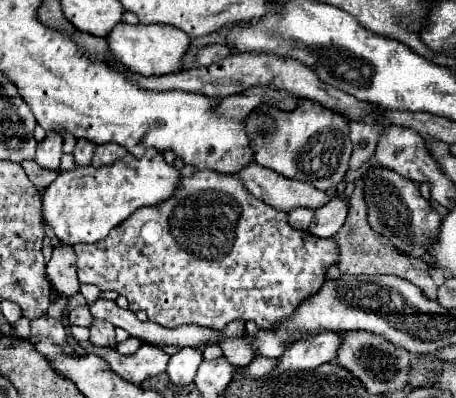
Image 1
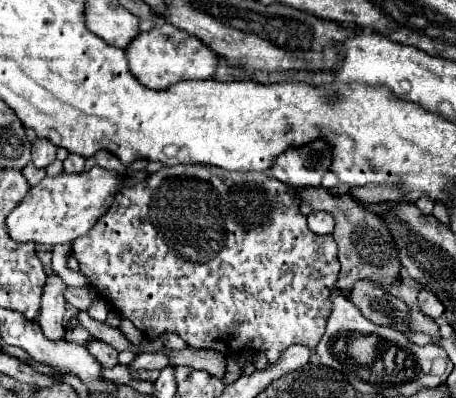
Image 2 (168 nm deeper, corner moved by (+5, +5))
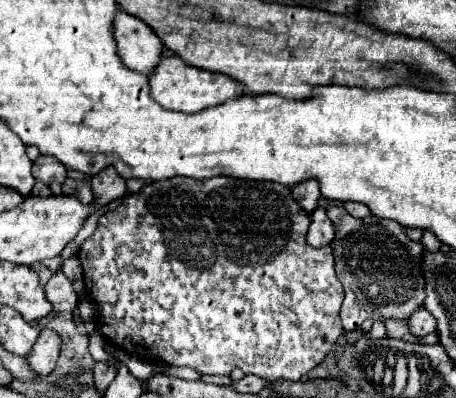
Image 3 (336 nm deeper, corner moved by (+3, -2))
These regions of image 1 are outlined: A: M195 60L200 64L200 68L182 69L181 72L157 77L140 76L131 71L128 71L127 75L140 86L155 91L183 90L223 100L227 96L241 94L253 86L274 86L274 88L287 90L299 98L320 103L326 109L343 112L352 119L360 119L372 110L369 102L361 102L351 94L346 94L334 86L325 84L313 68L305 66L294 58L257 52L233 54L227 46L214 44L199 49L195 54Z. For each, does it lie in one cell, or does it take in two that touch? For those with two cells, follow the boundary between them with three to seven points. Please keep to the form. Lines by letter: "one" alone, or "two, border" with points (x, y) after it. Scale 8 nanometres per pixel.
A: two, border (231, 54), (216, 61), (201, 67)

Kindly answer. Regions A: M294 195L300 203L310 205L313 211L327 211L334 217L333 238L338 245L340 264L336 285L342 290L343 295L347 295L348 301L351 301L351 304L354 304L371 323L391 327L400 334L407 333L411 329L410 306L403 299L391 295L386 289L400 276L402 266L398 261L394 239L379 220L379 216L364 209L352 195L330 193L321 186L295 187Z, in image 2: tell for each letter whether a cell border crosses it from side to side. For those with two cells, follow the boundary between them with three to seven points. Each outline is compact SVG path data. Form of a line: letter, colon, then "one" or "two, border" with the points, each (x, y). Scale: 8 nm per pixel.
A: two, border (385, 288), (370, 279), (361, 278), (351, 286), (347, 294)

